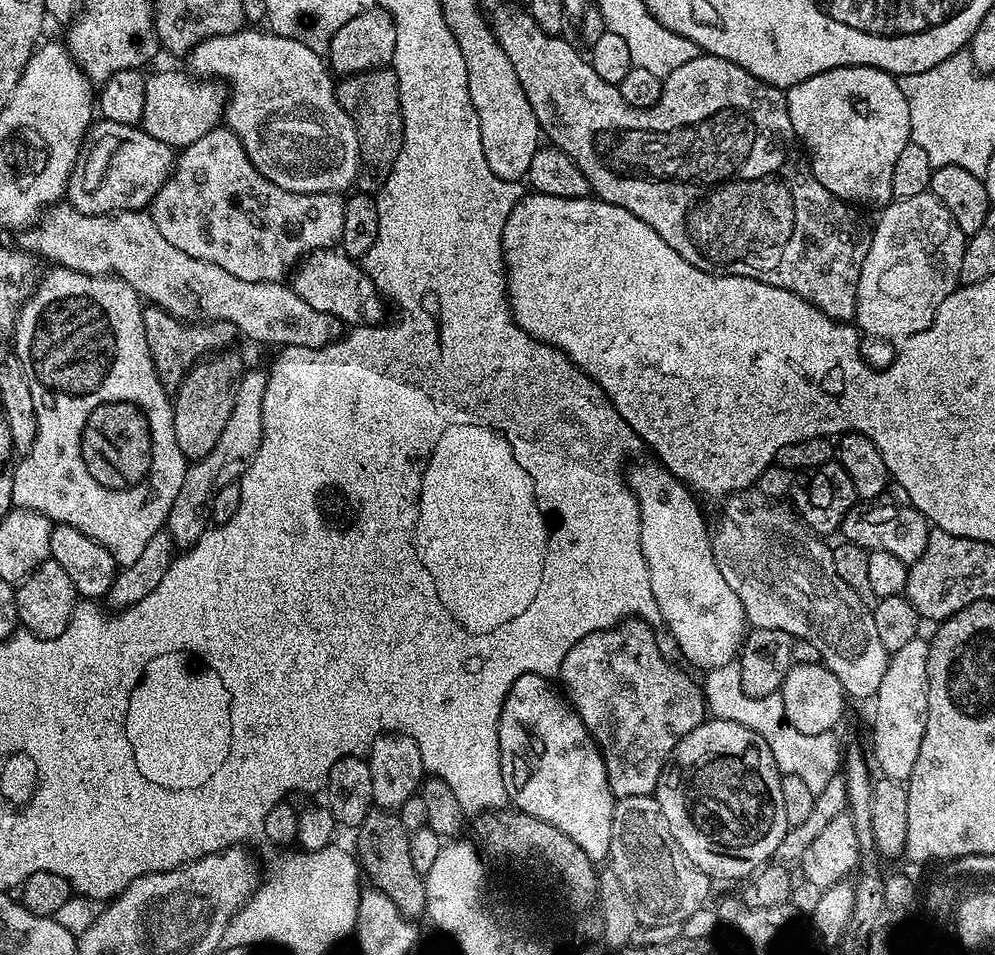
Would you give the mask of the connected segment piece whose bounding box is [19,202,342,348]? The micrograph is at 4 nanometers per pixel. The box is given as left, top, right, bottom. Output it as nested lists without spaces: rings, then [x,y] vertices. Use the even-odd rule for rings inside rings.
[[[61,202],[47,209],[47,211],[39,217],[38,223],[35,226],[21,231],[19,236],[19,247],[33,257],[40,258],[40,255],[44,255],[46,259],[52,260],[48,262],[51,262],[53,265],[69,268],[75,272],[85,272],[91,276],[116,276],[119,280],[125,280],[145,301],[151,302],[157,308],[164,308],[170,315],[176,316],[185,322],[192,322],[197,318],[234,322],[234,326],[238,326],[241,337],[247,338],[247,336],[249,336],[250,339],[257,340],[260,344],[276,344],[275,346],[279,346],[280,348],[289,348],[290,346],[321,348],[327,344],[335,344],[342,335],[342,325],[338,318],[334,318],[334,314],[322,314],[322,310],[314,310],[314,306],[309,306],[306,302],[302,302],[302,298],[298,298],[298,294],[293,291],[287,283],[246,282],[242,278],[234,278],[234,274],[229,274],[226,270],[222,270],[222,266],[214,266],[214,262],[202,262],[202,258],[190,258],[190,254],[182,254],[182,250],[178,250],[178,246],[170,246],[170,242],[166,242],[166,238],[162,238],[162,234],[158,231],[158,226],[154,226],[152,213],[148,210],[138,212],[107,212],[101,216],[83,216],[82,213],[76,208],[73,208],[71,204]]]

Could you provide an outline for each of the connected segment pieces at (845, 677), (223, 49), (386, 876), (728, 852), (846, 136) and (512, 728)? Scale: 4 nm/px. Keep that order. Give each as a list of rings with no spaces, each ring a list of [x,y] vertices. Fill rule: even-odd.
[[[745,490],[727,497],[723,501],[724,509],[716,520],[716,528],[714,524],[711,533],[712,557],[716,559],[718,570],[722,570],[722,578],[726,578],[730,590],[738,594],[749,625],[766,630],[786,630],[786,634],[797,640],[805,639],[818,650],[823,665],[840,679],[841,686],[851,699],[852,696],[856,700],[875,697],[886,675],[890,653],[878,638],[869,605],[854,590],[850,590],[850,586],[842,582],[838,570],[834,570],[832,548],[824,545],[827,543],[787,503],[756,502],[754,493]]]
[[[241,30],[228,36],[215,36],[187,53],[187,67],[197,77],[215,78],[226,85],[226,126],[242,142],[250,162],[274,186],[296,194],[344,194],[360,175],[360,143],[354,122],[336,97],[334,76],[325,57],[294,38],[277,36],[271,30]]]
[[[373,807],[371,812],[355,829],[355,855],[366,880],[377,888],[383,899],[394,902],[401,916],[409,918],[423,917],[426,906],[426,886],[424,877],[414,870],[413,859],[410,858],[410,836],[406,826],[402,826],[399,815],[395,811]]]
[[[708,718],[703,724],[699,724],[694,730],[690,730],[690,734],[686,734],[678,742],[678,746],[673,750],[671,758],[665,764],[662,774],[658,778],[658,786],[654,795],[662,814],[666,818],[666,826],[670,826],[670,834],[674,834],[674,842],[678,842],[678,846],[682,846],[686,858],[690,858],[690,862],[694,862],[694,866],[698,866],[698,870],[702,870],[713,881],[740,879],[743,881],[759,872],[765,864],[775,857],[782,838],[788,833],[789,824],[786,820],[786,809],[782,802],[781,777],[780,767],[774,762],[774,754],[766,742],[766,738],[762,738],[762,734],[754,734],[754,730],[750,730],[750,726],[742,726],[738,722]]]
[[[835,68],[814,74],[814,78],[806,78],[806,82],[798,82],[787,89],[786,95],[790,126],[794,126],[797,141],[806,149],[814,178],[818,178],[830,194],[853,206],[891,204],[894,197],[890,182],[894,179],[894,165],[912,138],[910,106],[906,106],[899,79],[877,68]]]
[[[522,674],[510,686],[504,699],[498,746],[502,762],[502,782],[506,782],[506,794],[511,807],[525,812],[566,834],[593,862],[608,860],[610,850],[610,822],[614,822],[614,806],[617,799],[610,790],[610,782],[604,765],[604,755],[586,730],[576,709],[559,691],[552,689],[553,681],[538,674]]]

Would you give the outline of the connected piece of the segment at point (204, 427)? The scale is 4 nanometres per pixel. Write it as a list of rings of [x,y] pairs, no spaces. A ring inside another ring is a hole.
[[[236,350],[217,352],[201,359],[192,368],[174,392],[174,438],[178,442],[178,450],[182,450],[185,461],[195,462],[206,458],[210,450],[214,450],[222,430],[226,430],[226,422],[230,422],[230,414],[234,410],[236,385],[244,377],[246,365],[240,361]]]

